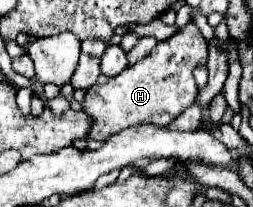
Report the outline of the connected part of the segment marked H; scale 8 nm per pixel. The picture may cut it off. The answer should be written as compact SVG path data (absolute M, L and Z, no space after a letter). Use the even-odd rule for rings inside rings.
M194 22L182 26L174 36L160 40L156 48L128 66L118 76L110 78L104 86L92 86L86 94L84 110L94 118L94 130L88 138L104 142L112 134L138 126L142 122L154 122L156 126L168 126L186 108L196 102L198 84L194 80L194 70L208 64L208 42Z

